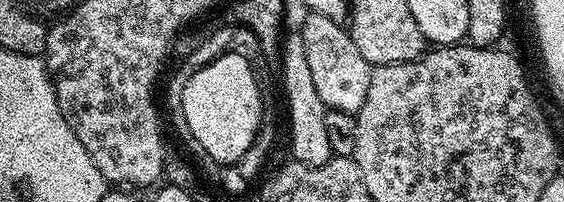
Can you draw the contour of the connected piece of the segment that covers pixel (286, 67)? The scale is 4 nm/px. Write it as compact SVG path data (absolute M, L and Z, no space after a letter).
M293 32L290 38L288 35L284 39L281 60L281 70L285 73L285 94L289 97L289 146L293 149L292 161L301 162L305 166L322 166L331 157L327 144L327 127L323 124L327 107L321 102L315 83L311 80L300 33Z

